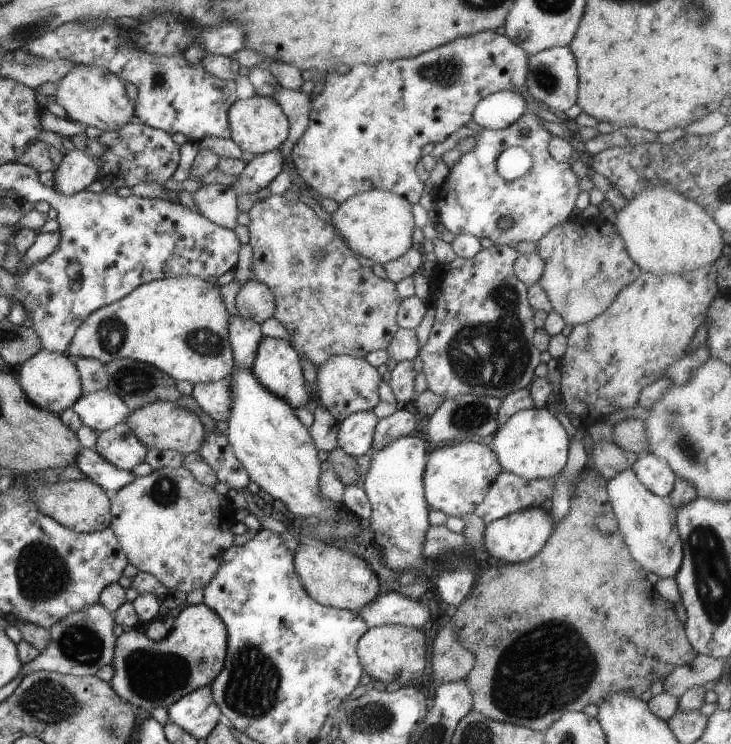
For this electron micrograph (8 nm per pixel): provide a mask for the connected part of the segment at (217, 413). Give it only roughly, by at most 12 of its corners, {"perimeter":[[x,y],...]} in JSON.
{"perimeter":[[230,377],[196,383],[191,396],[216,422],[231,415]]}

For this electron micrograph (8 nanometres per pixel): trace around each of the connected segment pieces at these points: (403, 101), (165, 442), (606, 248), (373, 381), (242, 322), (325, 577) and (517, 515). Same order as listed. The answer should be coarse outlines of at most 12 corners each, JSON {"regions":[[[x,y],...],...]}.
{"regions":[[[502,31],[329,71],[291,153],[338,203],[418,204],[422,147],[526,91]],[[154,401],[125,420],[150,449],[199,450],[204,425],[189,409]],[[568,218],[538,242],[567,325],[602,314],[642,270],[617,226]],[[336,355],[314,368],[310,407],[338,422],[372,411],[383,381],[365,357]],[[237,316],[228,328],[235,366],[251,369],[261,324]],[[301,542],[294,566],[325,607],[359,612],[387,588],[367,557]],[[528,507],[486,525],[485,550],[500,564],[530,560],[554,530]]]}

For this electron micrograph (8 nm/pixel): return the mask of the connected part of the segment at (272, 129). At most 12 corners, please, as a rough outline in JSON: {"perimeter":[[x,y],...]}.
{"perimeter":[[238,99],[228,120],[232,140],[259,155],[280,148],[290,125],[280,103]]}

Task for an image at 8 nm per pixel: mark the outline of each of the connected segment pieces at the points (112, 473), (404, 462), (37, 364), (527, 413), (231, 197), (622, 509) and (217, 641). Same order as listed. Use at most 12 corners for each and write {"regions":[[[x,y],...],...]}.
{"regions":[[[82,447],[75,464],[107,492],[136,478],[119,469],[95,448]],[[425,440],[370,451],[362,489],[382,564],[422,572]],[[42,350],[18,380],[30,402],[59,415],[83,394],[74,359]],[[544,407],[496,431],[501,467],[545,479],[567,463],[571,438]],[[204,184],[192,193],[200,216],[232,231],[237,194],[230,185]],[[631,467],[607,481],[631,555],[664,578],[683,558],[666,558],[677,512]],[[207,604],[188,605],[168,636],[134,627],[115,641],[118,696],[168,708],[211,685],[228,633]]]}

